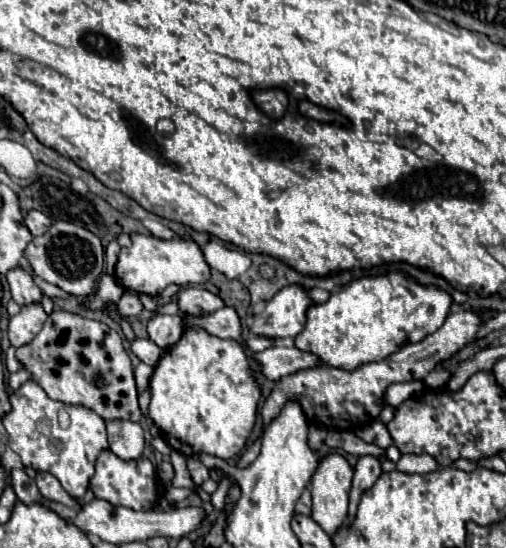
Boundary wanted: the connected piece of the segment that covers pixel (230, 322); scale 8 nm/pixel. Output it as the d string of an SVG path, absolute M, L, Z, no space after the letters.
M222 308L212 312L210 316L202 318L184 318L184 326L202 326L206 332L218 338L232 338L232 340L242 340L242 324L240 316L236 314L234 308Z

